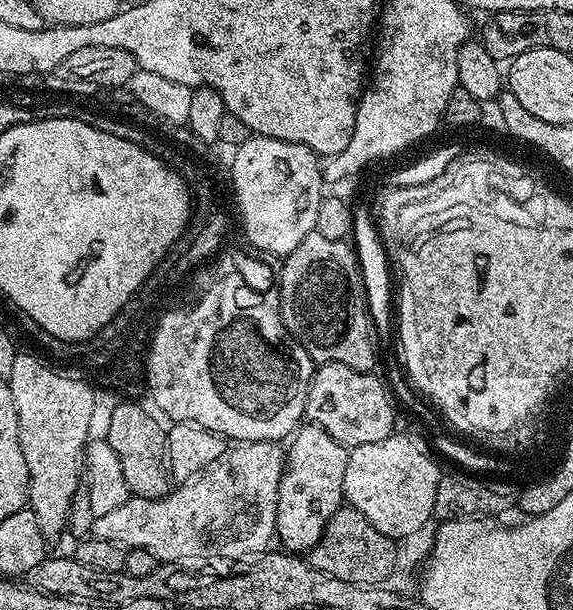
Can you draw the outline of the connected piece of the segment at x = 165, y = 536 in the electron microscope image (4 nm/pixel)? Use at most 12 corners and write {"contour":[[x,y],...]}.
{"contour":[[238,442],[92,538],[161,563],[249,559],[274,542],[280,442]]}

